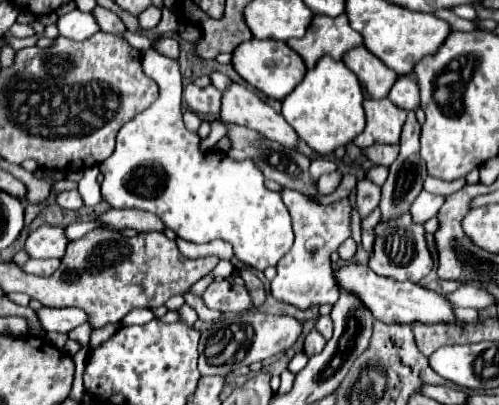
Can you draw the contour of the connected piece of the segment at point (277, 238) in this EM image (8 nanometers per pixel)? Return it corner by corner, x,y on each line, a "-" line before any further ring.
148,49
142,55
142,67
144,73
158,83
160,97
152,107
122,127
116,139
116,151
100,163
100,173
104,177
102,197
118,209
142,209
160,215
162,223
182,239
194,243
208,243
214,239
228,241
234,247
234,257
252,269
258,269
258,265
276,265
294,243
290,215
280,195
264,187
264,177
250,159
234,161
224,153
198,149
200,137
186,131
182,123
182,81
178,61

